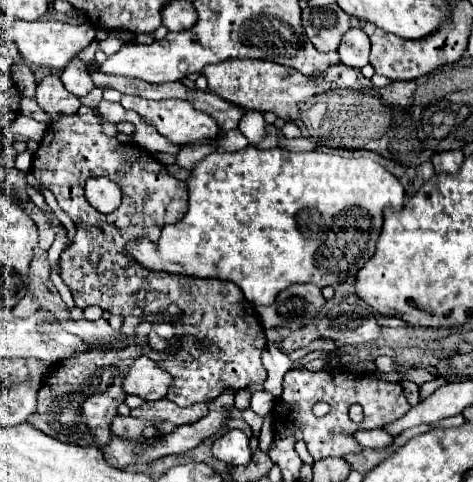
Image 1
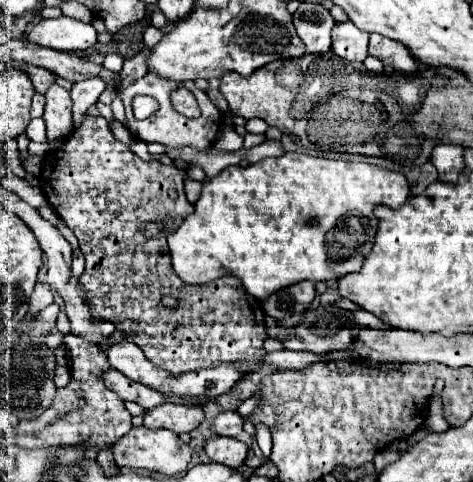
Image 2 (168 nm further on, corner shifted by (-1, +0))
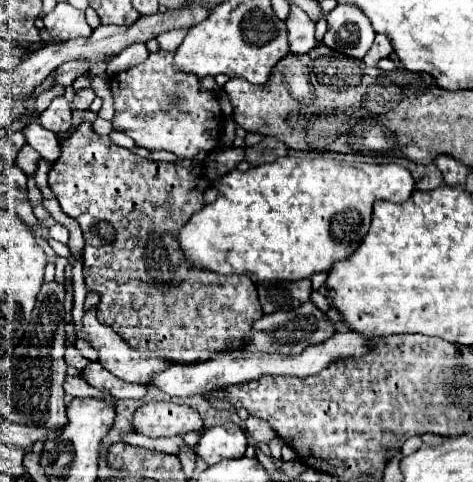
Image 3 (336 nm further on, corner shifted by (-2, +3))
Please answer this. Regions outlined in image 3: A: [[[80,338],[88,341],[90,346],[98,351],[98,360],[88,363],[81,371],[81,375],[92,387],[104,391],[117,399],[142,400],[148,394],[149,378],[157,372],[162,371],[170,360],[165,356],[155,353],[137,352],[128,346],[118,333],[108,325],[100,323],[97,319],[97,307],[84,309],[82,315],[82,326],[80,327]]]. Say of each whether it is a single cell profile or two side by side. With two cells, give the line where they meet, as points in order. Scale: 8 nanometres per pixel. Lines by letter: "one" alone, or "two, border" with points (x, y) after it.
A: two, border (97, 361), (121, 379), (147, 385)

